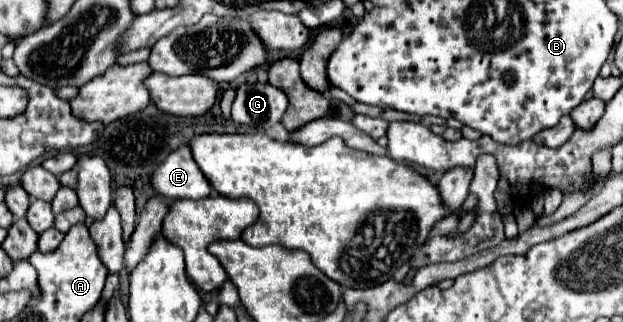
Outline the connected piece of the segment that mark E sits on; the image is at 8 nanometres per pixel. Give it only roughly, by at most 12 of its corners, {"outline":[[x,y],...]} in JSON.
{"outline":[[189,146],[173,150],[151,174],[167,200],[207,198],[211,184]]}

